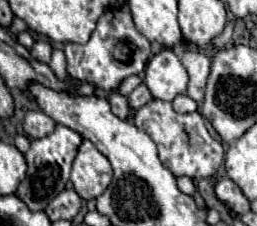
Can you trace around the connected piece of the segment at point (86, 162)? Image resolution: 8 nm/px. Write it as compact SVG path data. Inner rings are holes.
M84 139L78 149L70 181L78 195L86 201L102 195L112 181L110 161L88 139Z

